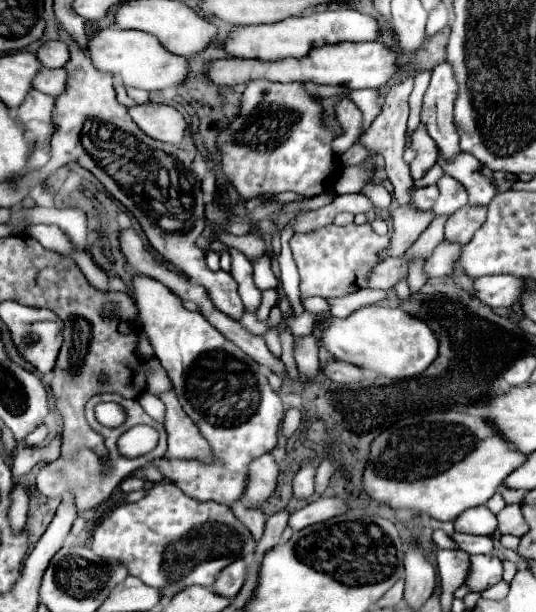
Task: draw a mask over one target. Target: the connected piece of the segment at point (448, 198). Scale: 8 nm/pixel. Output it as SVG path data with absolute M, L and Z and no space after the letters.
M443 176L439 182L439 198L435 202L435 206L431 208L431 212L435 216L451 216L455 210L459 210L461 206L467 204L467 192L465 188L451 176Z

